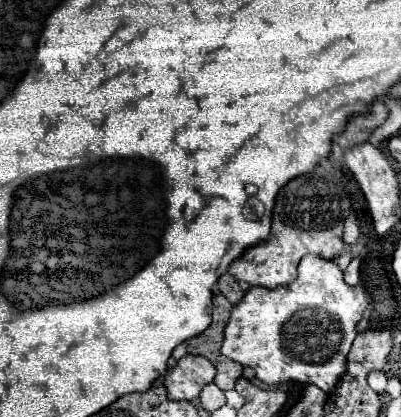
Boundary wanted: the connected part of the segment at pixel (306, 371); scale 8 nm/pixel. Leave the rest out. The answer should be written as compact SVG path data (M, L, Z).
M306 255L302 261L300 261L300 267L298 267L298 279L290 285L284 285L284 287L276 287L276 289L266 289L266 287L250 287L248 293L244 295L244 299L234 305L232 309L232 315L230 315L230 321L226 325L226 331L224 331L224 343L222 343L222 355L226 355L228 359L232 361L238 361L246 367L252 367L256 371L256 377L266 383L266 385L282 385L282 383L288 383L288 381L296 381L296 383L304 383L304 385L316 385L320 387L324 393L332 391L336 385L338 385L338 379L342 377L344 373L344 367L346 367L346 355L352 347L352 341L356 339L358 335L358 323L362 321L364 317L364 311L366 311L366 305L368 305L368 295L366 295L366 289L362 285L354 285L350 287L344 277L342 277L342 269L336 265L336 261L326 261L318 255Z

